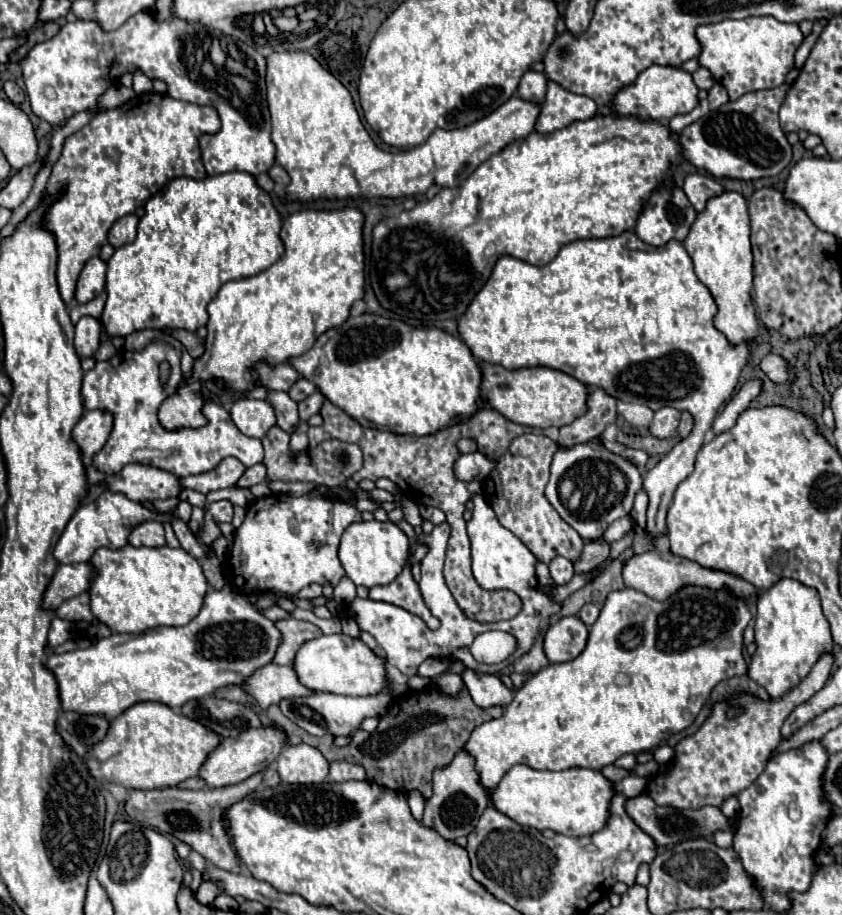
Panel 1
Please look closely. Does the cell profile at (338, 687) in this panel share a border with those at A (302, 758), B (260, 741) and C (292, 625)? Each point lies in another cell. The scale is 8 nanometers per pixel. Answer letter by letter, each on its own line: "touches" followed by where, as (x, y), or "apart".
A: apart
B: apart
C: touches (302, 645)

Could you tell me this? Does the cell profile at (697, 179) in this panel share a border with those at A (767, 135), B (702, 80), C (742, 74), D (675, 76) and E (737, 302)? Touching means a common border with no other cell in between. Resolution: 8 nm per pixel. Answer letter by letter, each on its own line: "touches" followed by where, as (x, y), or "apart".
A: touches (707, 173)
B: apart
C: apart
D: apart
E: touches (707, 201)

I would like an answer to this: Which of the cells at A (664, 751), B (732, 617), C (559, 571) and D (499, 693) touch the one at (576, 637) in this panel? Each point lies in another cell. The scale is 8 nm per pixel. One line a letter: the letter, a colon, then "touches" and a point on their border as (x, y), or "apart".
A: apart
B: touches (577, 655)
C: apart
D: apart

